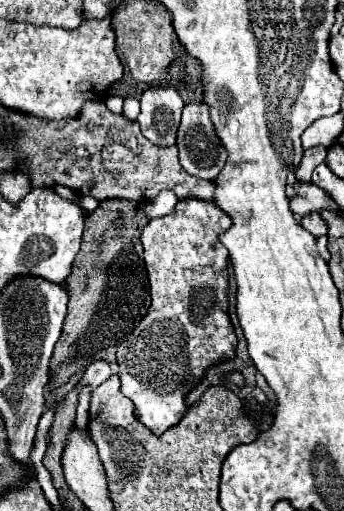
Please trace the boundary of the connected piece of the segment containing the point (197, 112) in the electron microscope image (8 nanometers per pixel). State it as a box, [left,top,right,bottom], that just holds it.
[176,104,226,180]

